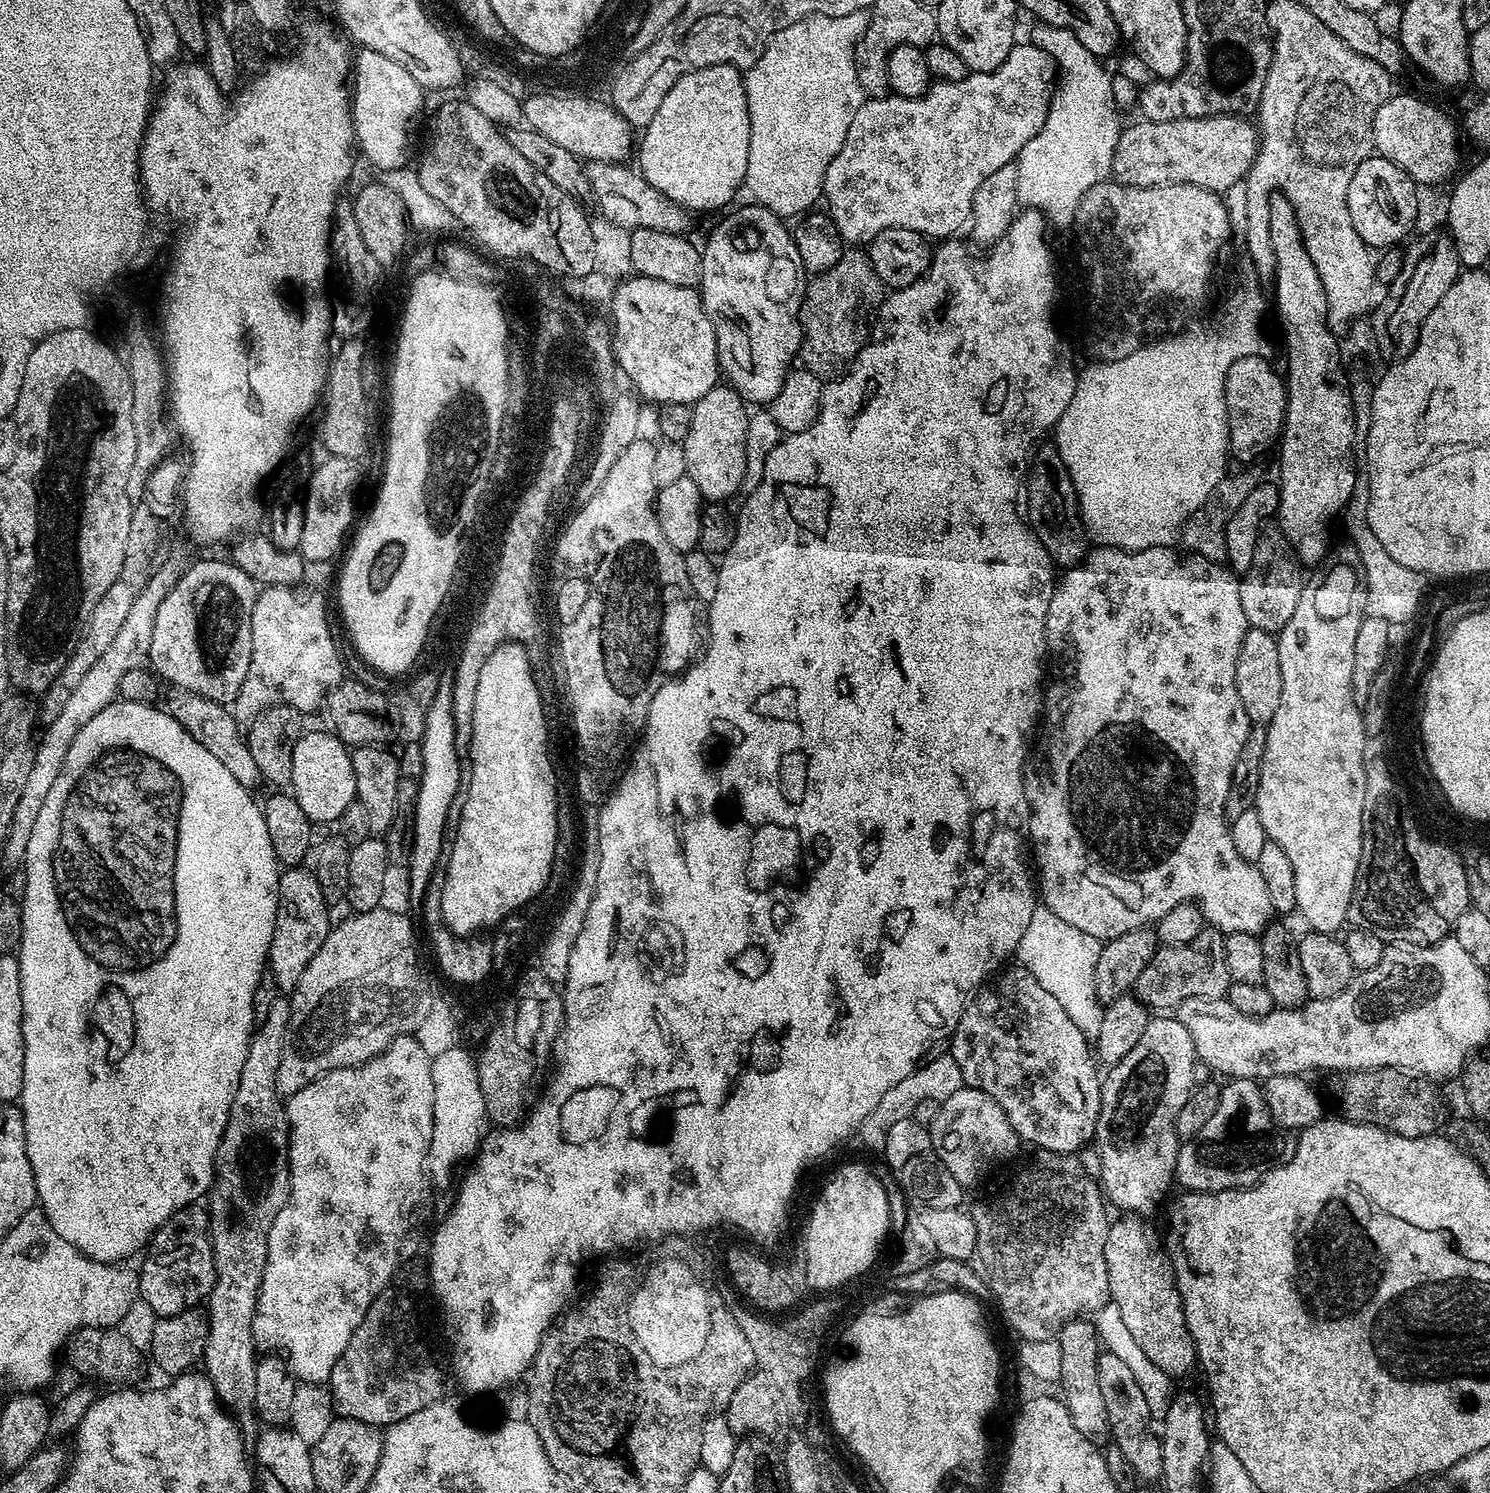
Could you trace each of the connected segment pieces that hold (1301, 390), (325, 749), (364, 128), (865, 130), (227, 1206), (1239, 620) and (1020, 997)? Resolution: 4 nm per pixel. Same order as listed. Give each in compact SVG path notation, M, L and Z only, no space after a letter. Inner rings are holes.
M1273 194L1268 198L1270 206L1270 246L1274 250L1274 262L1276 263L1276 274L1274 285L1276 284L1276 312L1280 315L1280 324L1284 327L1284 348L1288 351L1288 372L1286 371L1286 387L1288 389L1288 412L1284 415L1284 431L1278 441L1278 453L1280 452L1280 510L1278 513L1278 527L1284 531L1284 536L1292 544L1292 549L1296 552L1296 557L1300 559L1301 565L1319 565L1320 561L1328 555L1330 543L1328 539L1332 536L1332 523L1337 523L1338 517L1343 513L1354 490L1354 478L1356 466L1353 463L1351 446L1354 442L1355 422L1352 417L1351 394L1349 383L1346 379L1345 369L1340 369L1342 355L1338 343L1337 333L1328 327L1328 311L1326 310L1326 290L1322 290L1322 278L1318 278L1318 270L1314 270L1314 262L1310 262L1310 254L1306 254L1304 239L1300 234L1298 220L1294 214L1294 208L1285 196Z
M305 731L294 746L290 792L313 824L331 825L339 821L342 810L346 810L346 806L350 806L356 799L351 751L331 731Z
M359 49L354 58L354 115L356 142L365 158L378 172L405 167L412 144L416 122L424 108L424 89L405 67L378 51ZM356 84L356 88L355 88Z
M1031 42L1017 43L1015 48L1010 50L1006 62L998 66L998 70L993 72L972 72L962 82L945 84L936 82L928 89L928 93L918 98L902 98L889 94L885 100L865 99L860 105L860 109L854 114L854 122L850 122L850 130L846 130L846 142L842 142L842 150L830 162L830 166L824 175L823 199L828 199L827 215L832 217L833 222L838 226L840 237L848 246L867 246L872 243L872 239L882 230L897 228L898 230L912 230L925 238L931 238L936 242L943 241L945 238L952 238L960 227L967 225L972 219L972 203L974 194L994 170L999 170L1001 166L1013 163L1016 157L1020 155L1022 146L1030 142L1042 130L1046 122L1048 108L1052 104L1052 95L1054 93L1054 81L1057 79L1058 69L1056 63L1048 55L1037 48Z
M277 998L270 1006L270 1014L266 1014L266 1022L253 1031L226 1130L216 1151L216 1179L206 1197L208 1221L212 1224L216 1281L206 1301L208 1341L202 1368L212 1381L216 1399L234 1417L240 1435L248 1442L255 1441L258 1435L258 1349L252 1337L252 1323L266 1270L270 1226L288 1200L290 1187L288 1117L276 1090L276 1075L278 1062L282 1062L291 1009L287 999Z
M1165 546L1147 548L1142 552L1123 552L1120 548L1093 547L1081 564L1067 569L1061 580L1059 577L1046 610L1044 637L1048 643L1050 679L1042 692L1043 724L1024 765L1024 793L1028 799L1026 832L1030 837L1031 855L1032 852L1036 855L1035 871L1043 907L1066 922L1066 926L1090 934L1101 942L1113 940L1136 928L1155 925L1170 910L1188 901L1199 905L1203 919L1209 925L1212 923L1217 928L1213 929L1220 934L1260 934L1274 916L1266 882L1255 863L1243 860L1238 850L1234 850L1230 821L1224 814L1234 762L1238 762L1238 754L1242 754L1242 745L1250 731L1248 715L1242 710L1236 685L1238 654L1242 650L1242 638L1246 638L1249 629L1246 614L1242 611L1240 581L1237 573L1223 563L1211 564L1196 556L1200 554L1180 557L1172 550Z
M1017 970L1017 972L1008 972L1005 976L997 975L995 979L991 982L985 983L983 986L976 989L974 995L969 999L968 1003L964 1005L964 1013L962 1014L962 1018L958 1022L958 1026L952 1032L950 1037L950 1045L952 1044L952 1048L950 1048L950 1055L954 1058L954 1062L958 1062L958 1070L962 1070L962 1078L964 1079L965 1085L969 1088L977 1088L978 1090L982 1090L986 1093L990 1098L994 1098L994 1102L997 1106L1002 1110L1002 1114L1006 1114L1006 1118L1010 1122L1010 1126L1014 1129L1017 1136L1020 1137L1021 1141L1033 1144L1034 1147L1040 1148L1036 1150L1043 1150L1048 1154L1076 1154L1079 1153L1079 1148L1083 1146L1084 1143L1091 1141L1093 1137L1096 1135L1096 1123L1098 1122L1098 1118L1100 1117L1100 1085L1102 1083L1101 1077L1098 1075L1096 1077L1096 1068L1098 1069L1097 1061L1094 1059L1093 1049L1090 1047L1089 1037L1086 1037L1082 1034L1082 1030L1078 1030L1078 1026L1074 1026L1074 1022L1070 1022L1070 1018L1066 1014L1064 1010L1062 1010L1062 1006L1058 1002L1056 998L1048 990L1042 990L1042 986L1035 980L1031 974L1025 972L1023 970Z

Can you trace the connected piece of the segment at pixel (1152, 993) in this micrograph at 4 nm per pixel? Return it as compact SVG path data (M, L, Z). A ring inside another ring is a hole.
M1212 934L1212 937L1201 935L1198 942L1186 944L1182 948L1161 947L1142 970L1134 995L1142 1005L1152 1010L1175 1010L1190 998L1225 999L1230 981L1223 954L1224 941L1216 934Z

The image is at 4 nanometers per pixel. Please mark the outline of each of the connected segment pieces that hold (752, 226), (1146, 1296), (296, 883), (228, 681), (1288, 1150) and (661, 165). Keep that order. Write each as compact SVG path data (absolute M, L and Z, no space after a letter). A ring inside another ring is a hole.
M751 206L752 208L740 208L737 212L729 211L724 221L717 226L712 232L712 237L708 240L708 245L703 245L704 261L702 262L702 278L700 279L699 293L700 298L704 302L704 309L710 318L710 322L714 326L714 334L716 335L716 359L719 367L728 377L727 383L735 388L745 401L756 403L756 406L768 406L776 399L776 395L782 390L784 379L788 377L788 373L793 371L795 362L798 360L798 353L801 344L804 342L804 326L802 323L802 313L804 310L804 291L808 289L809 277L806 275L802 266L802 254L798 254L798 246L796 245L793 233L787 228L785 221L781 217L776 216L769 208L761 208L759 206Z
M1124 1214L1119 1218L1121 1220L1113 1219L1109 1223L1106 1234L1106 1274L1110 1303L1118 1306L1118 1314L1122 1314L1122 1323L1126 1325L1126 1330L1130 1330L1134 1342L1138 1342L1138 1347L1142 1349L1142 1354L1146 1354L1146 1358L1150 1358L1150 1362L1154 1362L1158 1370L1173 1378L1188 1376L1198 1368L1196 1343L1192 1341L1192 1335L1184 1317L1184 1299L1180 1297L1172 1261L1168 1259L1161 1233L1159 1236L1148 1225L1147 1219L1135 1214Z
M292 866L281 871L278 882L278 910L266 965L281 993L293 992L298 986L298 978L302 978L302 970L310 966L310 958L314 958L314 954L318 954L318 946L326 942L330 931L328 912L330 905L322 898L322 890L318 890L318 882L307 867Z
M200 560L181 571L180 580L158 606L148 663L161 681L169 680L173 684L173 689L193 692L196 696L228 706L236 699L238 690L242 690L246 670L250 670L252 611L256 605L258 584L250 573L224 560Z
M1229 1079L1220 1092L1220 1105L1214 1110L1210 1122L1194 1139L1179 1145L1176 1153L1175 1183L1190 1192L1221 1192L1231 1188L1250 1188L1257 1184L1272 1168L1294 1158L1296 1136L1285 1135L1279 1124L1264 1104L1261 1085L1254 1080Z
M719 64L686 74L672 87L670 94L662 98L662 106L658 106L642 136L644 141L638 144L638 168L654 190L666 194L666 198L692 214L712 212L715 208L727 209L736 191L745 187L744 175L750 158L750 114L741 69Z

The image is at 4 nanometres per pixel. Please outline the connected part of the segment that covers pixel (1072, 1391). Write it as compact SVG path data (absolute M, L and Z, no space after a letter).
M1091 1319L1071 1320L1060 1331L1058 1343L1060 1346L1058 1388L1064 1391L1062 1399L1068 1407L1070 1422L1074 1422L1078 1434L1082 1434L1082 1438L1086 1438L1091 1444L1107 1445L1110 1433L1106 1418L1106 1401L1102 1398L1102 1390L1098 1387L1098 1358L1102 1351L1102 1345L1098 1339L1098 1329Z

